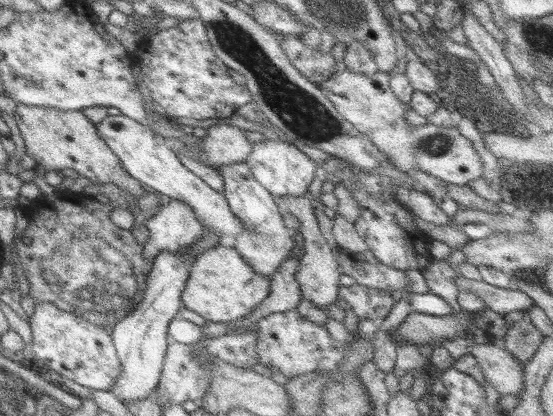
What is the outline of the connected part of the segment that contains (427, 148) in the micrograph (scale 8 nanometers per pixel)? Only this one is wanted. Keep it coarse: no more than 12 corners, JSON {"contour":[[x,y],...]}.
{"contour":[[389,75],[318,86],[400,172],[467,185],[482,162],[454,127],[404,122]]}

